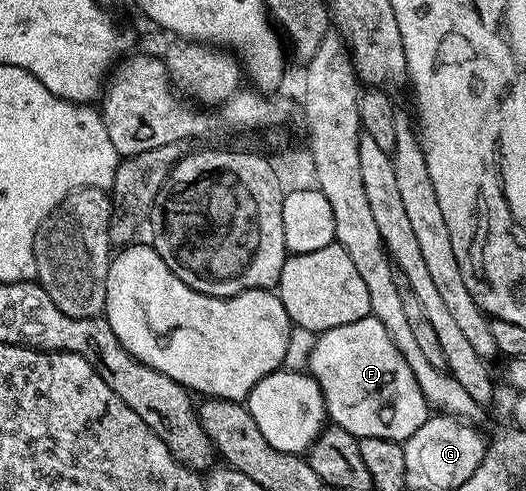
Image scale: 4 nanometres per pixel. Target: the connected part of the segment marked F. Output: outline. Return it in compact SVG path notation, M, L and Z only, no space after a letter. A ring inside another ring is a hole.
M372 316L339 328L322 330L309 354L308 373L319 384L332 425L363 438L405 443L431 417L429 401L419 390L411 364L395 346L387 328Z

